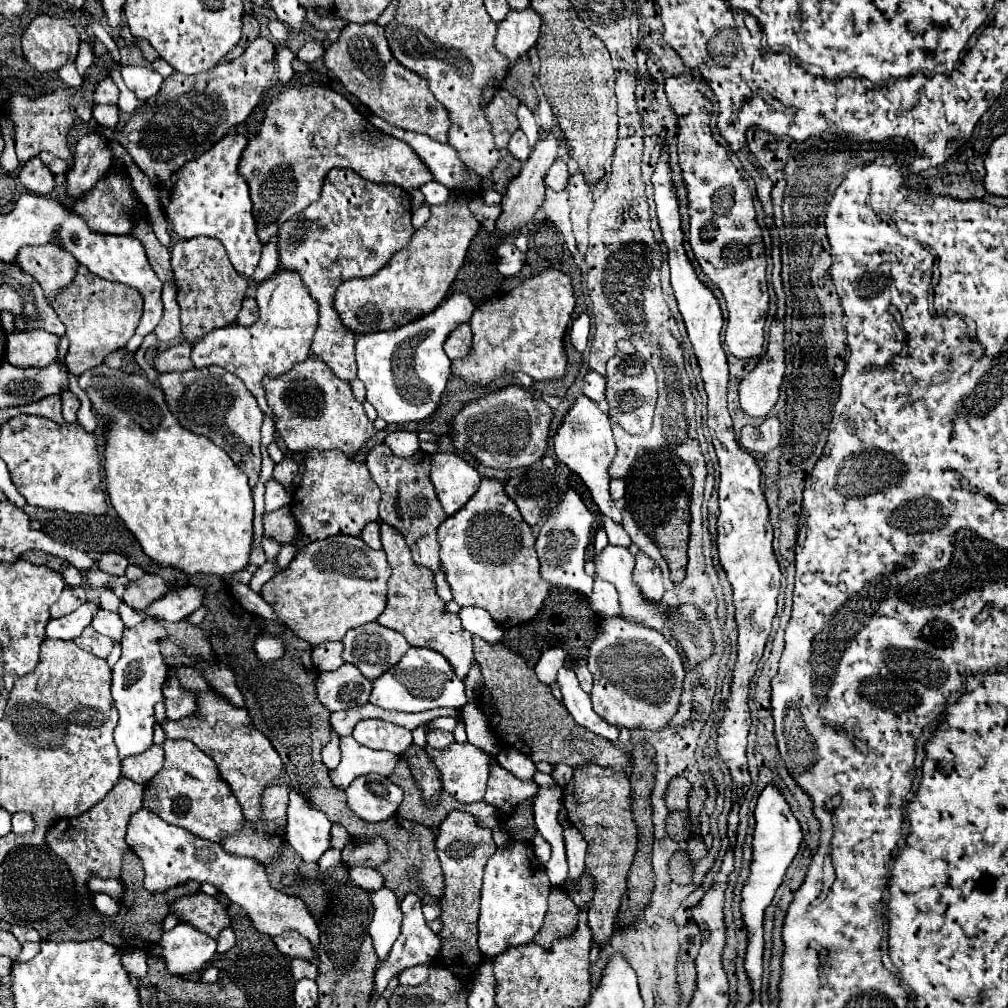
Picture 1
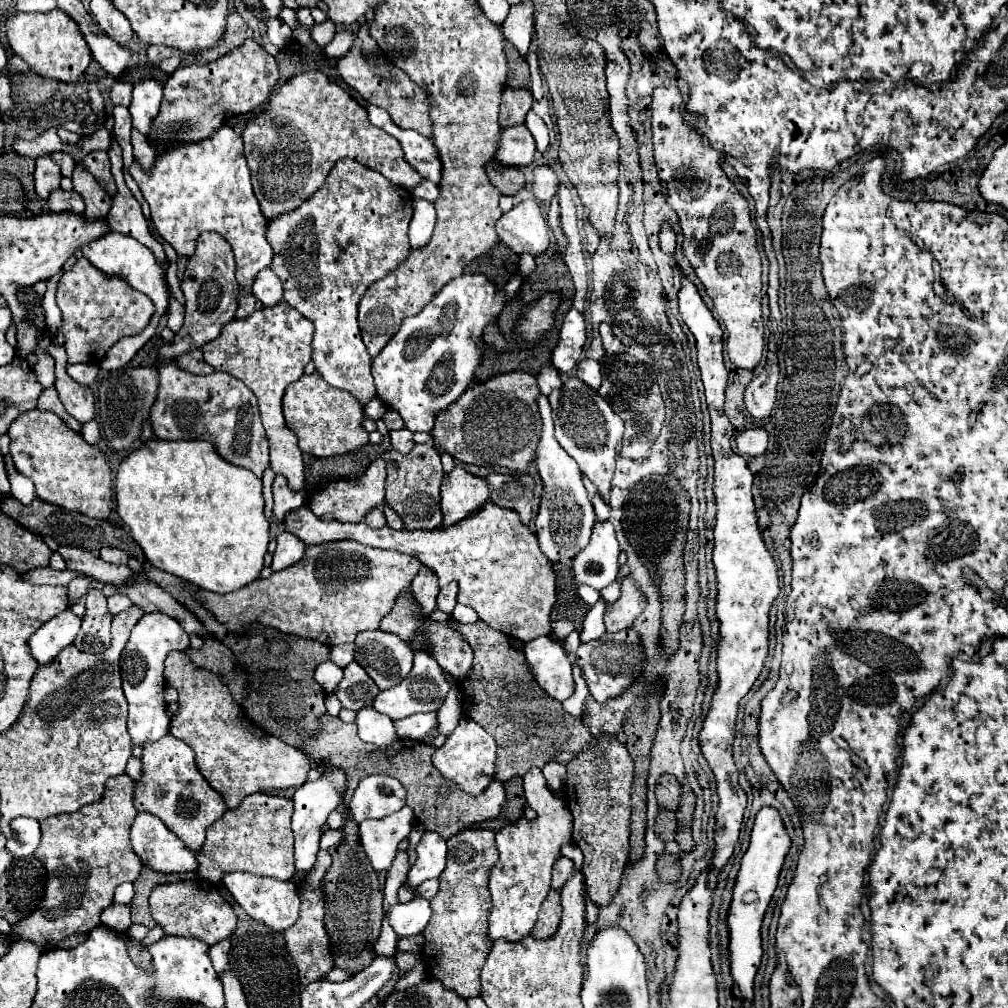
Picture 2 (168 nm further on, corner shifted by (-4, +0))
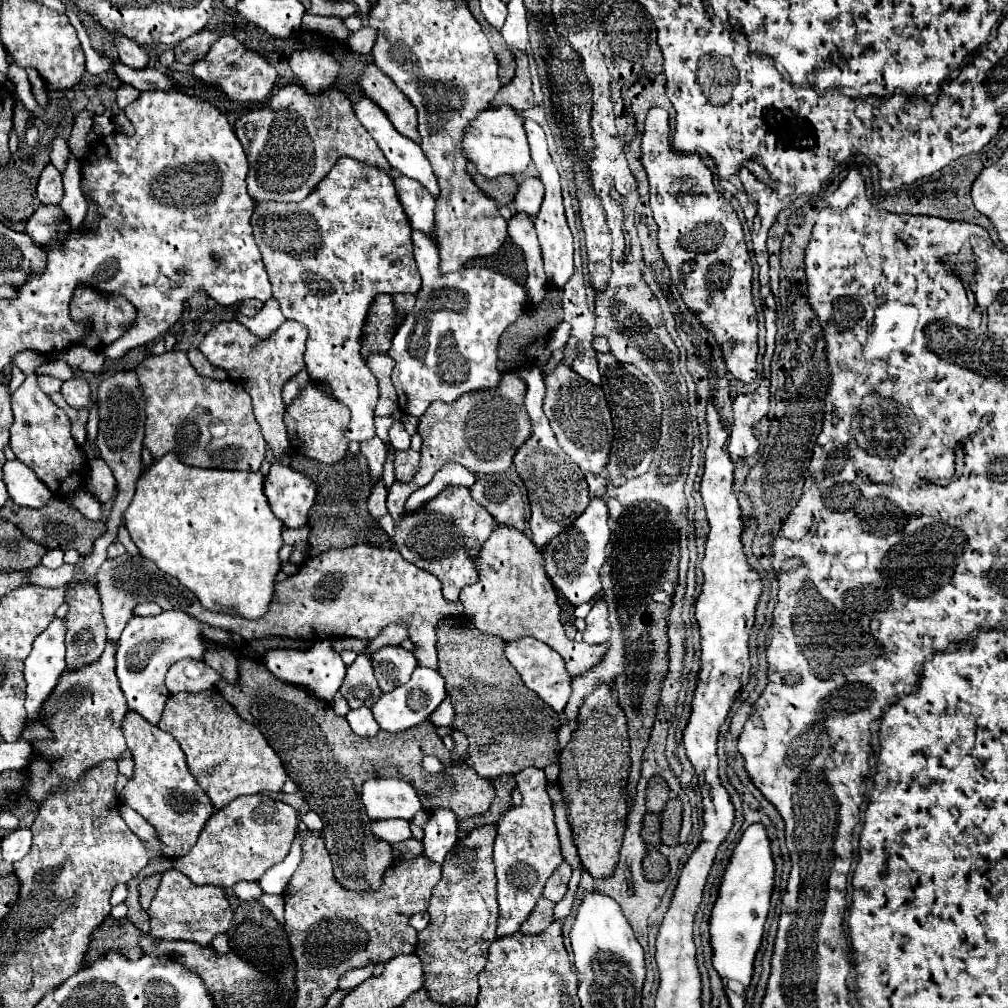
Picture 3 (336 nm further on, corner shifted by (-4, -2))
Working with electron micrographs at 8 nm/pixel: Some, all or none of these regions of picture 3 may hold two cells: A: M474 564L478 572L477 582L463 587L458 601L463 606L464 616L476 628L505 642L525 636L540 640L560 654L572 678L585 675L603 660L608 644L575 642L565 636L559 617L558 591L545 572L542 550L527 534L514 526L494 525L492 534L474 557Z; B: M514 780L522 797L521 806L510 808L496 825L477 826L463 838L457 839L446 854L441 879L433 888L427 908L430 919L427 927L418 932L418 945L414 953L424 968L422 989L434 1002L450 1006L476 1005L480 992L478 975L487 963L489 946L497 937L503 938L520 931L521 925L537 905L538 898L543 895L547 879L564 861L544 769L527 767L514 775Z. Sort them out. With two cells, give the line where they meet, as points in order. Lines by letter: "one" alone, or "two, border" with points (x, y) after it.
A: one
B: two, border (496, 825), (492, 862), (495, 873), (495, 897), (498, 910), (495, 926), (497, 936)

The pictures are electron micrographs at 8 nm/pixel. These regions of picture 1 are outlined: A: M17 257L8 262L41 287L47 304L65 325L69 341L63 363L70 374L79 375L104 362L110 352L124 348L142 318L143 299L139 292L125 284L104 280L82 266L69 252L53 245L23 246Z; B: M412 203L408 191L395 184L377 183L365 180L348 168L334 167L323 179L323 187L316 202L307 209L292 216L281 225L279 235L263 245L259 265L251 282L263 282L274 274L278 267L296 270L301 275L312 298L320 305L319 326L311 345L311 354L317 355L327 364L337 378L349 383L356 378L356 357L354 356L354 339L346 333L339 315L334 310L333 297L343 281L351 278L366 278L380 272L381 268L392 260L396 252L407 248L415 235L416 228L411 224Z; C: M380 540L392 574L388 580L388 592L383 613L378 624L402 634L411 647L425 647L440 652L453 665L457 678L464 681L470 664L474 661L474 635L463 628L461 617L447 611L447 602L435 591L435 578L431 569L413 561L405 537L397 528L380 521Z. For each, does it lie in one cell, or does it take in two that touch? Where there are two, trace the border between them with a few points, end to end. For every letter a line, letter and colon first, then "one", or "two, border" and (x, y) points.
A: two, border (80, 265), (76, 269), (72, 282), (53, 301), (52, 307)
B: two, border (277, 238), (278, 252), (279, 266)
C: one

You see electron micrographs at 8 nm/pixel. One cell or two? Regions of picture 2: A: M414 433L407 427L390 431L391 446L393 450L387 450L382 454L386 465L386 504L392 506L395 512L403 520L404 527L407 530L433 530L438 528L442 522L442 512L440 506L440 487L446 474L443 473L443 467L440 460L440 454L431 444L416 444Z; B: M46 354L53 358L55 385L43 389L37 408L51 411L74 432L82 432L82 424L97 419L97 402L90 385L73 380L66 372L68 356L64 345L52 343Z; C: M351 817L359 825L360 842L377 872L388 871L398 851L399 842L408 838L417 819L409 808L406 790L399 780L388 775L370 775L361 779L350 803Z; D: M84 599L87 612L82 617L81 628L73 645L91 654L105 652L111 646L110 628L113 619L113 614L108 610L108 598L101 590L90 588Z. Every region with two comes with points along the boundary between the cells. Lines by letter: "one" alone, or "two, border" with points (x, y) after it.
A: two, border (415, 443), (406, 453), (393, 449)
B: two, border (54, 386), (62, 406), (82, 423)
C: two, border (406, 805), (385, 817), (368, 818), (358, 823)
D: one

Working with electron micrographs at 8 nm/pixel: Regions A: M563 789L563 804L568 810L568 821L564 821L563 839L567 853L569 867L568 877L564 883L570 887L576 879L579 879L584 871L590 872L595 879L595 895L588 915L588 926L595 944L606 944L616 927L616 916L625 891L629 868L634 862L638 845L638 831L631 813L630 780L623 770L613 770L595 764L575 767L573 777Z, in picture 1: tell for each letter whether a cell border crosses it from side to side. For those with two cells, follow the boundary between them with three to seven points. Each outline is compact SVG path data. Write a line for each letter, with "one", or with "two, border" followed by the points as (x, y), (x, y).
A: two, border (568, 821), (580, 831), (581, 836), (585, 840), (586, 854), (584, 866), (586, 870)

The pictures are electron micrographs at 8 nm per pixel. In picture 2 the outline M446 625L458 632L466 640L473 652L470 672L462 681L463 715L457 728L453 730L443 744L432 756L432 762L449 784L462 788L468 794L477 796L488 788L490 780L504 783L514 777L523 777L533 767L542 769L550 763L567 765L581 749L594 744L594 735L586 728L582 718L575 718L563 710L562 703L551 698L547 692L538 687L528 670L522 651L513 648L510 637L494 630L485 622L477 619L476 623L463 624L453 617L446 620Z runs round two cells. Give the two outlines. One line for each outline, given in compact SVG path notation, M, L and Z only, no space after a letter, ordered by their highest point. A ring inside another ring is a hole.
M453 617L446 620L446 625L458 632L466 640L473 652L473 663L470 672L462 681L463 715L464 718L480 724L497 744L496 760L494 760L494 779L504 783L514 777L523 777L533 767L542 769L550 763L567 765L581 749L594 744L594 735L586 728L582 718L575 718L563 710L562 703L551 698L547 692L538 687L528 670L522 651L513 648L510 637L494 630L485 622L477 619L476 623L463 624L456 622Z
M462 717L457 728L446 739L445 744L433 753L432 762L435 768L449 784L477 796L488 788L490 780L494 779L497 744L493 736L477 722Z

